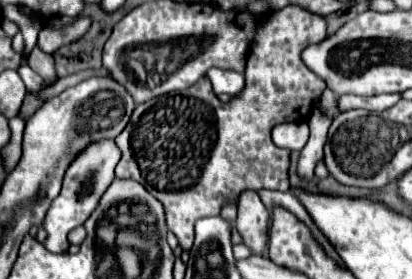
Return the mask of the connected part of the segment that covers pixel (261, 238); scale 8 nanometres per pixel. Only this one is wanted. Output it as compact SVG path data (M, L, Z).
M243 190L237 204L235 226L243 236L245 246L249 246L253 254L261 254L267 244L267 220L269 212L263 206L259 194L255 190Z

